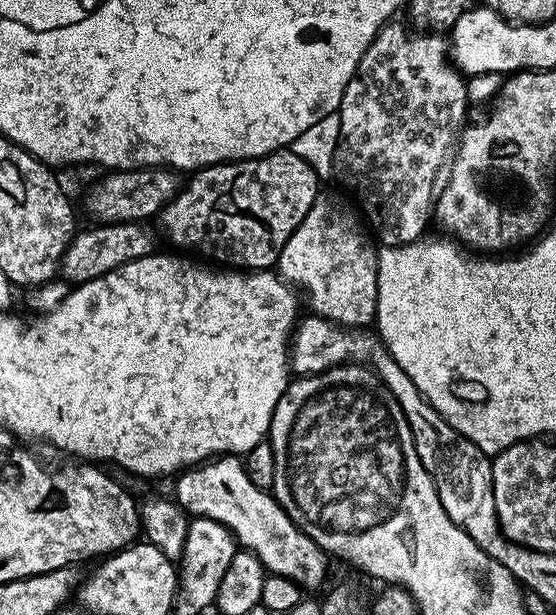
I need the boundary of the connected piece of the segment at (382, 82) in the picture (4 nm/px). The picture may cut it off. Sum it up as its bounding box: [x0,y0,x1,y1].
[331,21,469,247]

